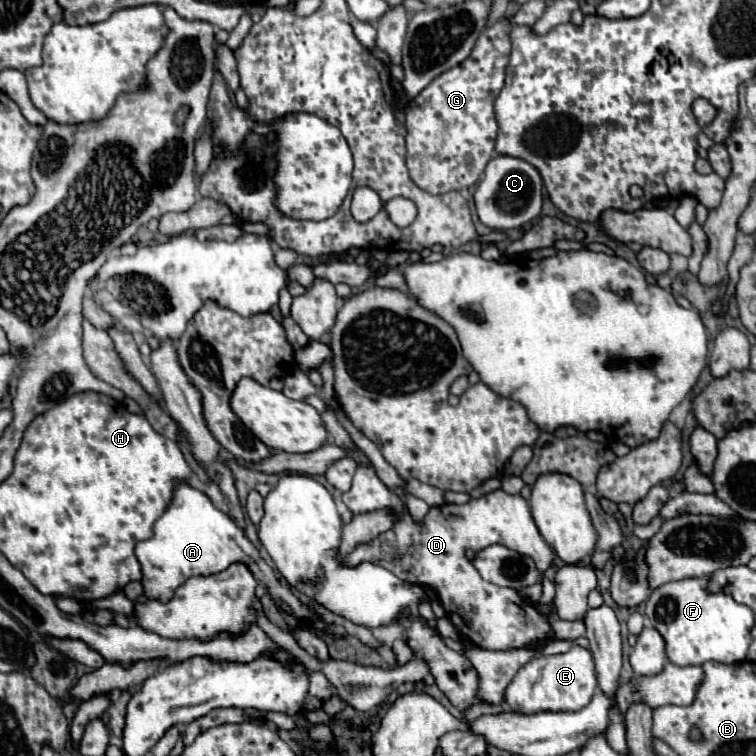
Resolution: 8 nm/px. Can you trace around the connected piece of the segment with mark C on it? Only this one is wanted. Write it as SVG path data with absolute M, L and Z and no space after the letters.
M494 156L484 170L482 180L478 182L478 188L474 192L476 212L482 224L486 224L492 230L510 230L518 228L532 218L536 218L542 210L542 178L540 172L528 164L522 158Z

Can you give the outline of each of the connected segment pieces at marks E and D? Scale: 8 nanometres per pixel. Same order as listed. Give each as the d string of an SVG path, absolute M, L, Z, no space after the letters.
M572 646L566 654L532 658L512 678L504 692L504 700L516 714L538 714L538 712L574 712L584 708L594 696L598 684L594 674L594 660L590 650Z
M360 464L354 480L352 480L352 488L348 492L344 492L344 504L348 506L348 510L358 516L358 514L366 514L366 512L374 512L374 510L382 510L382 508L390 508L394 514L398 514L402 520L396 520L394 526L382 534L378 534L374 540L358 546L352 554L348 554L346 558L342 558L344 566L358 566L362 562L374 562L384 566L386 570L404 570L404 580L410 584L422 584L422 586L430 586L436 594L440 604L444 606L446 614L452 616L448 618L450 622L454 622L456 630L472 640L476 646L482 646L486 650L512 650L512 648L532 648L536 652L540 652L550 640L554 640L554 630L550 626L550 618L546 614L542 614L538 610L536 604L528 602L526 598L522 598L516 590L510 588L496 588L492 584L488 584L488 580L484 580L478 570L474 568L474 564L470 564L466 560L466 549L472 549L478 553L484 548L488 548L490 544L502 544L510 550L524 557L531 557L540 572L545 572L554 560L554 550L546 544L546 540L540 536L532 514L530 514L530 506L528 502L518 494L506 494L504 490L494 490L486 496L480 498L472 498L466 504L442 504L442 506L432 506L428 510L428 514L420 520L414 522L410 512L406 510L402 498L398 494L394 494L376 474L372 464Z

